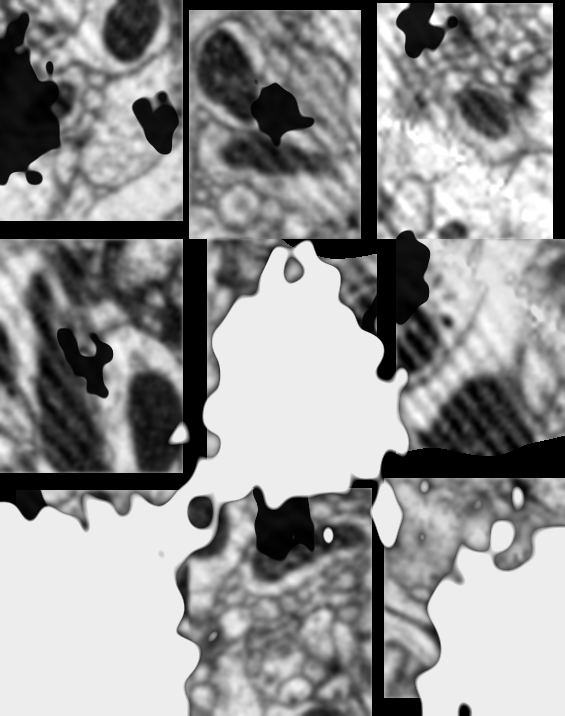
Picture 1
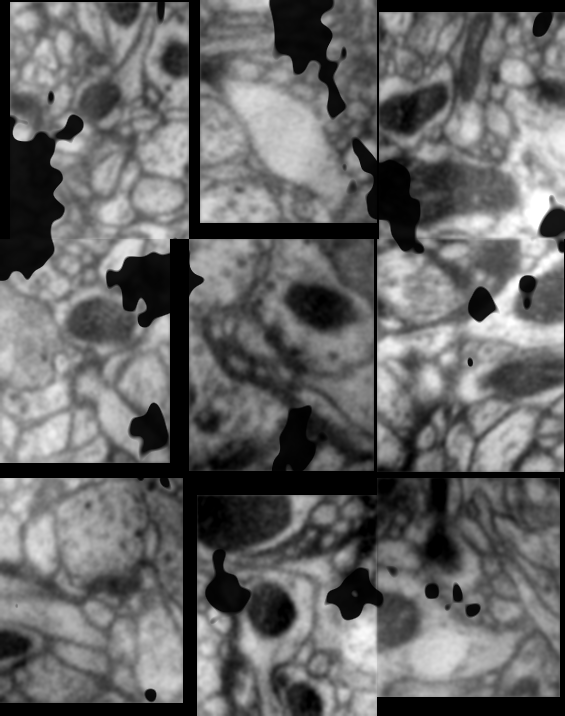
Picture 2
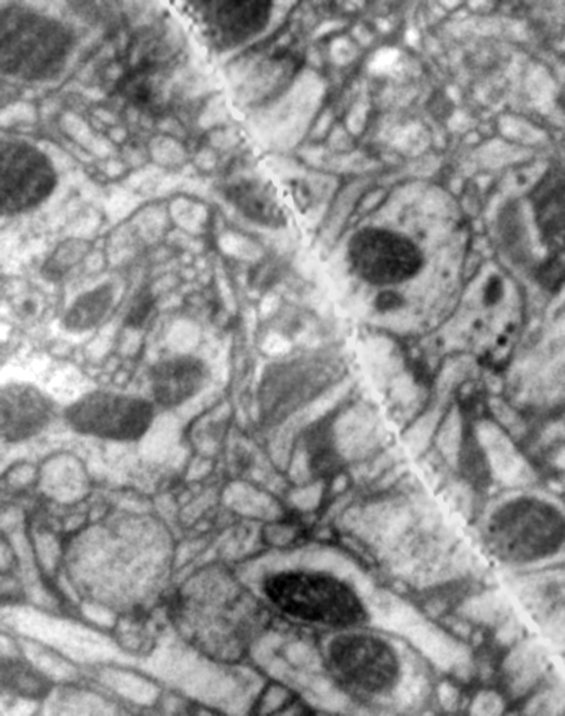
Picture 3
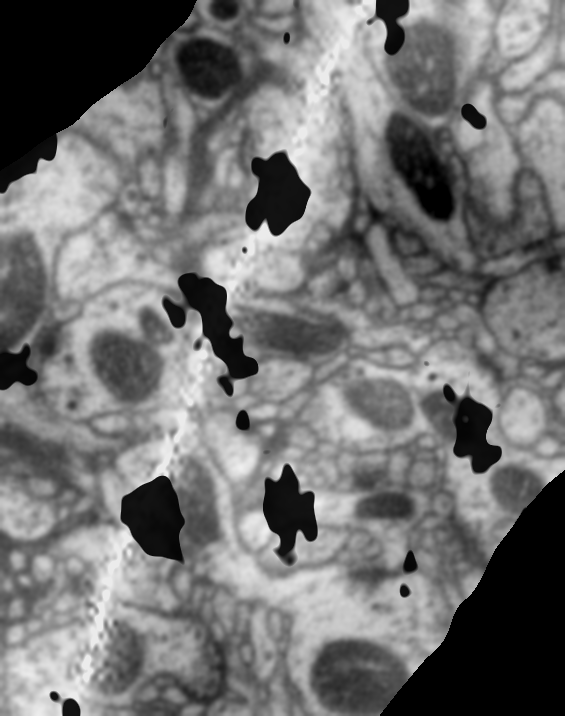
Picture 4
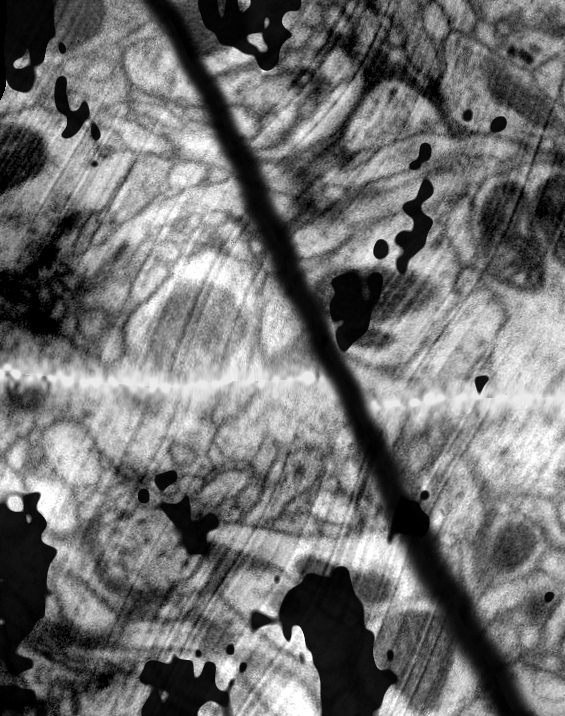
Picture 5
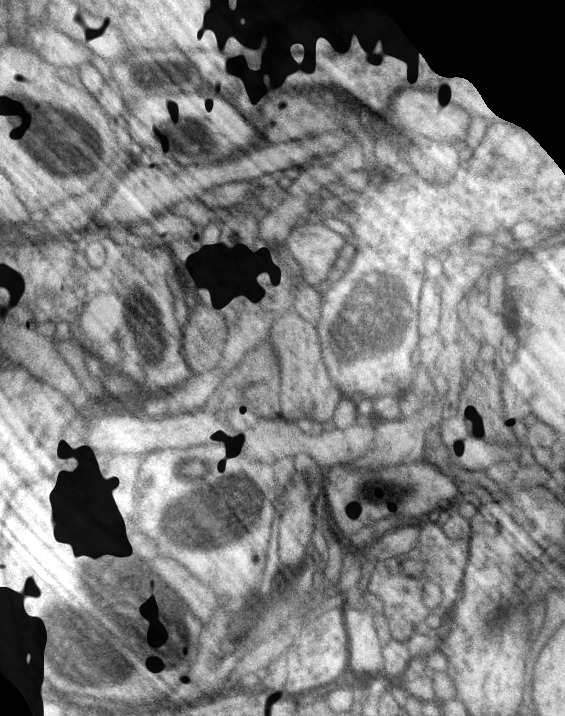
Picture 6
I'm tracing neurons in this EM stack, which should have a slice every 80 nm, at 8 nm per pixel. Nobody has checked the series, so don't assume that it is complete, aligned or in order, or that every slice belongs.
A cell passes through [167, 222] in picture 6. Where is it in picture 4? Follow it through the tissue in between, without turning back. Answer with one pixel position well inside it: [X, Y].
[402, 288]

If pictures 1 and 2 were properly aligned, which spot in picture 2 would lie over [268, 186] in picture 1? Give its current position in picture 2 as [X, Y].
[484, 93]

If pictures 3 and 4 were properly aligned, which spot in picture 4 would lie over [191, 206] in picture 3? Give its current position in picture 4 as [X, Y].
[246, 533]

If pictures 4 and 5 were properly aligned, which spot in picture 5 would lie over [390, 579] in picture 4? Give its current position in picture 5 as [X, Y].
[41, 236]

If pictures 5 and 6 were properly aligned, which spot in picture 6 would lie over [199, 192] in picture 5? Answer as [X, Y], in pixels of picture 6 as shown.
[433, 421]

